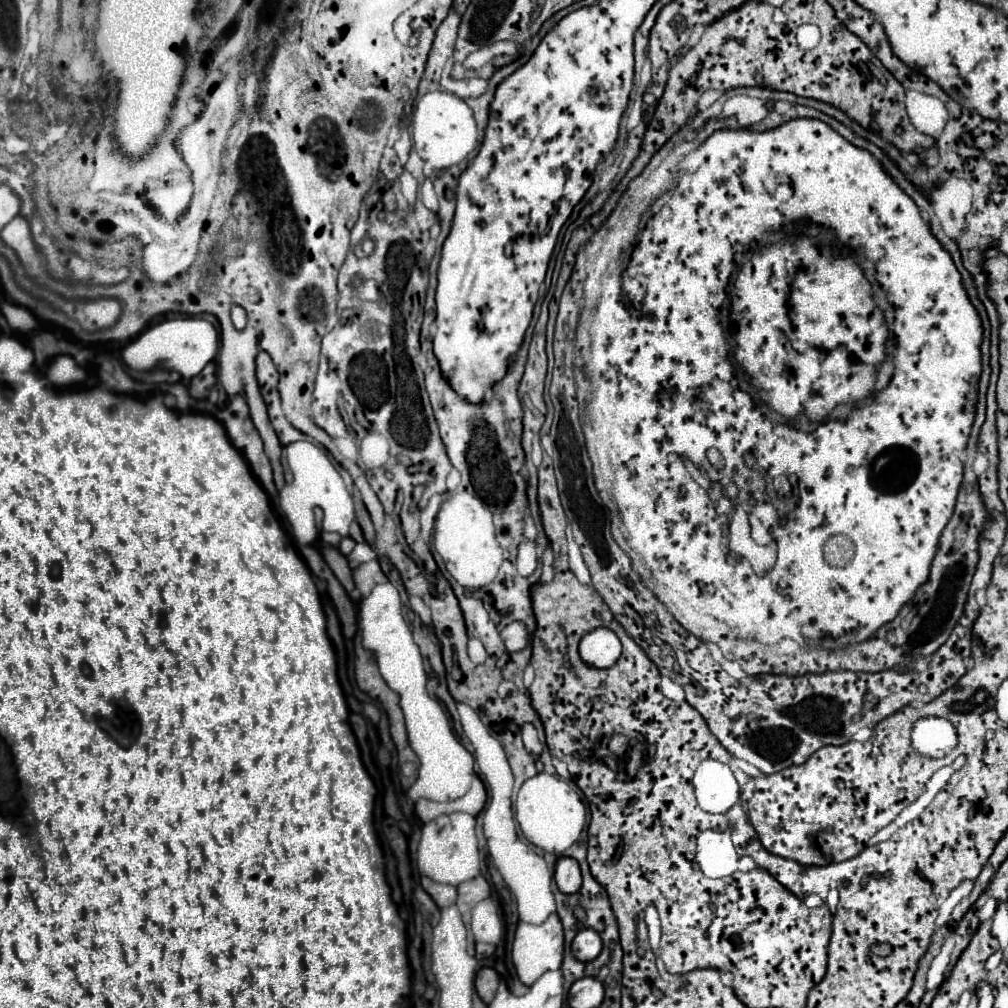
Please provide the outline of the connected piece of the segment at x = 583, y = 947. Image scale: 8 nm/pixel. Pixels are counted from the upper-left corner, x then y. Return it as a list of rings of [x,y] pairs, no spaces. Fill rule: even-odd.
[[[581,929],[573,939],[573,955],[579,961],[593,961],[601,953],[601,937],[593,929]]]

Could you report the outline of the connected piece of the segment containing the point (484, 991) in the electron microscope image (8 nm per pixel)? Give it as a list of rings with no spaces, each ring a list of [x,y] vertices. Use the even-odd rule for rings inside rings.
[[[491,967],[479,969],[477,979],[475,979],[475,989],[485,1003],[491,1003],[491,999],[495,997],[497,985],[499,985],[499,975],[495,969],[491,969]]]

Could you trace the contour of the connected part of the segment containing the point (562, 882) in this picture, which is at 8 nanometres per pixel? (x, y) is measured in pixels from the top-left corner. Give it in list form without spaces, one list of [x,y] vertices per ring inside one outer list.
[[[561,857],[555,867],[555,883],[561,893],[577,893],[581,887],[581,869],[579,863],[571,857]]]

